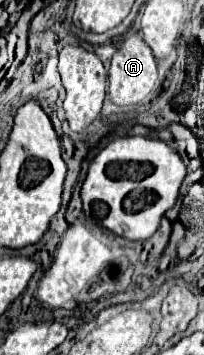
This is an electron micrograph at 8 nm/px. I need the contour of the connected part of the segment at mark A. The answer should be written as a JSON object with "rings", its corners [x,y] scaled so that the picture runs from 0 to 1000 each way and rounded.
{"rings":[[[676,90],[637,96],[588,118],[569,152],[549,158],[539,197],[529,197],[529,270],[578,299],[676,293],[745,259],[745,248],[765,237],[765,214],[775,214],[765,163],[755,163],[745,141],[716,130],[716,118],[696,113],[696,101]]]}

